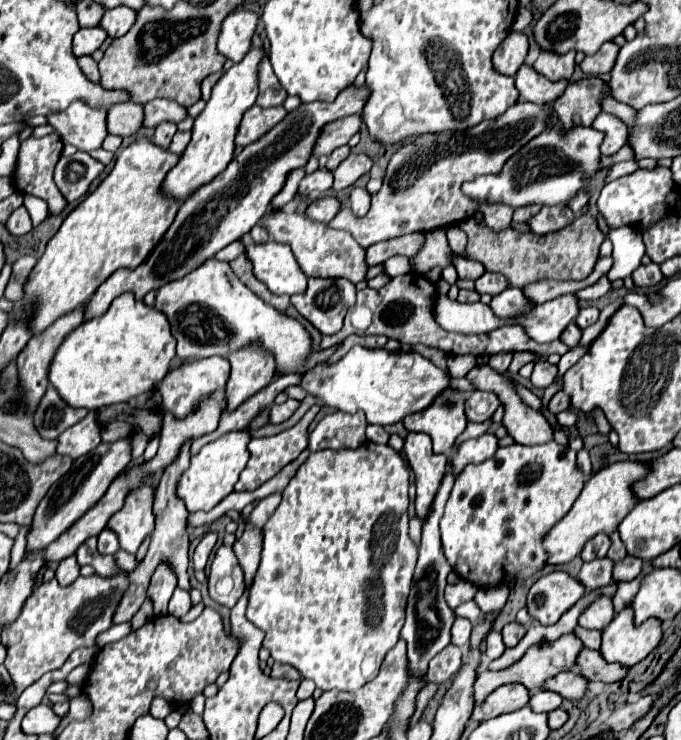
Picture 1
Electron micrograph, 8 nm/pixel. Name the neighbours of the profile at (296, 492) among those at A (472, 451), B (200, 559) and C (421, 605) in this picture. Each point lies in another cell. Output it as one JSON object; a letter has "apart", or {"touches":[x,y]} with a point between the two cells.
{"A":"apart","B":"apart","C":{"touches":[409,590]}}

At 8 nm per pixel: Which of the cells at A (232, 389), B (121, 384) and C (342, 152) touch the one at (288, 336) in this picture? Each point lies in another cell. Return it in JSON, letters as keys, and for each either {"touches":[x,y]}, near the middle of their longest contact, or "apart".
{"A":{"touches":[258,349]},"B":{"touches":[170,330]},"C":"apart"}

